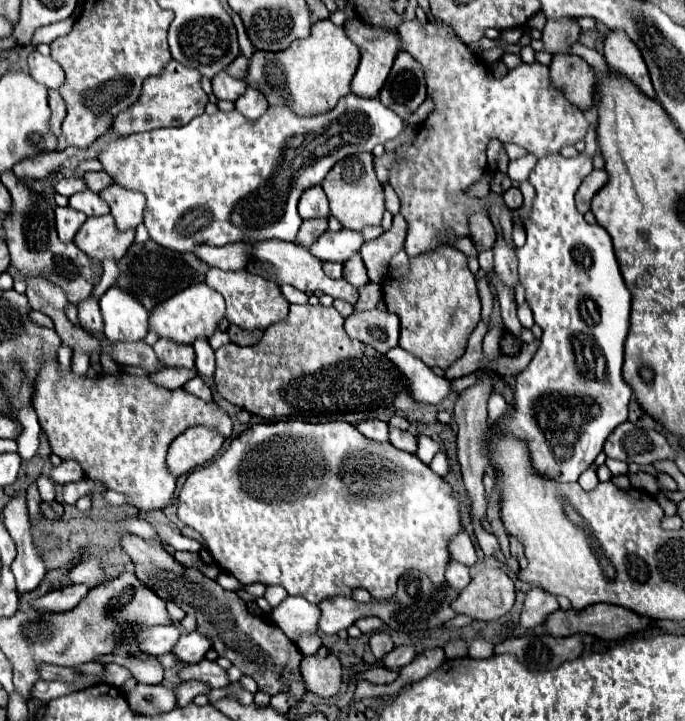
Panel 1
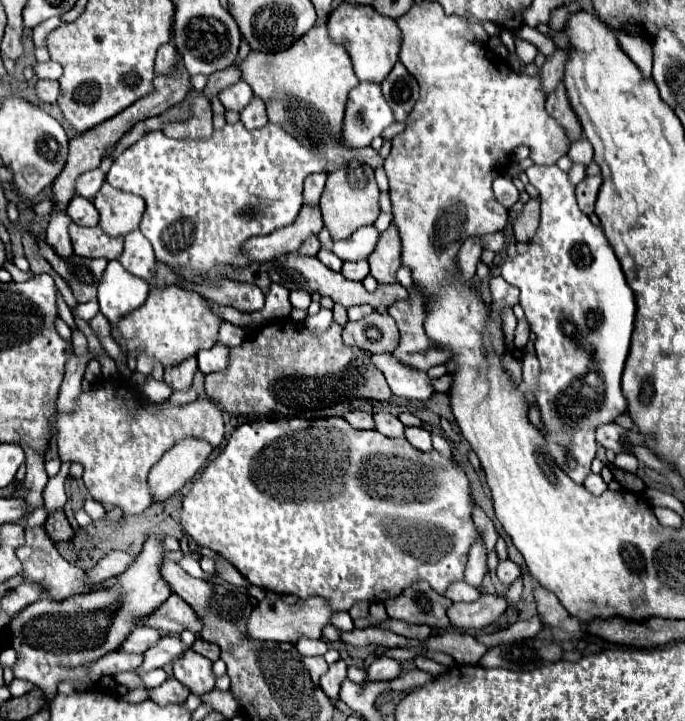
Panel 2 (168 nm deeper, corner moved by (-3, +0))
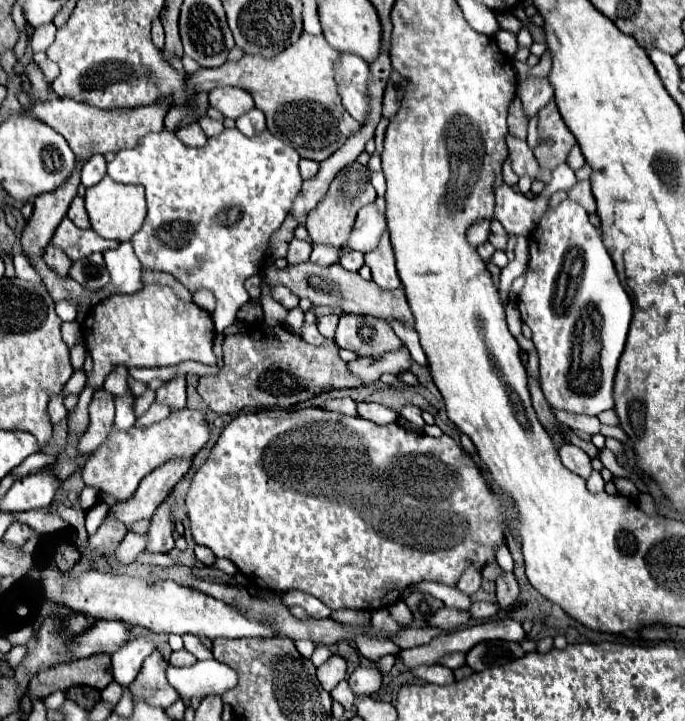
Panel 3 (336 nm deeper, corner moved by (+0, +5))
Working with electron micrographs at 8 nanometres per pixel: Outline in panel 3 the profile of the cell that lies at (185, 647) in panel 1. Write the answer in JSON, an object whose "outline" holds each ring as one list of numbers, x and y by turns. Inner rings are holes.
{"outline":[[137,636,137,638,129,640,127,644,123,644,111,656,115,682,119,682,121,686,129,686,131,680,135,680,135,676,139,674,139,668,143,666,143,660,153,650,157,650,157,644,149,636]]}

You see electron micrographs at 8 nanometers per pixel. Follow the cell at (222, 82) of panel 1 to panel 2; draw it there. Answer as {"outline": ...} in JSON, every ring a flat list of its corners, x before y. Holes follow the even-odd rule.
{"outline":[[238,81,232,87,222,89,222,93,218,95,218,99,222,101,226,111,238,111,238,113,250,103,252,97,254,97,254,93,244,81]]}

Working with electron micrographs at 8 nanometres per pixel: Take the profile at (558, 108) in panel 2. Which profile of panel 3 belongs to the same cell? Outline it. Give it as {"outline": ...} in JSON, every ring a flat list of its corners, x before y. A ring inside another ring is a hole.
{"outline":[[555,100,539,110,539,146,535,148,535,158,543,168,553,170,557,164,565,162,569,150,577,144,571,130,565,126]]}

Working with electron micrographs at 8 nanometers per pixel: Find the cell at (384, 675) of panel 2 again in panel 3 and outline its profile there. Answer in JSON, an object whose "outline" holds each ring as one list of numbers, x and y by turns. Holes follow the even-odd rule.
{"outline":[[377,664,357,666,355,672,349,676,349,686,357,696,375,694,381,688,381,682,383,682,383,672,377,668]]}

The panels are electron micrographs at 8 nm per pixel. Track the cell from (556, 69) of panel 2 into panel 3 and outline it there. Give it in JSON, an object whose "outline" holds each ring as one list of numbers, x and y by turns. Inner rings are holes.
{"outline":[[525,78,519,82,517,96,523,102,525,114,531,118,553,98,553,86,547,78]]}

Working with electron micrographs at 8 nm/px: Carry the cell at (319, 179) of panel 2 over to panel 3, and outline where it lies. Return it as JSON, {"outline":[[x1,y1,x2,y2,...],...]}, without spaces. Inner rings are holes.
{"outline":[[301,160,299,162,299,170,301,170,301,178,309,180,311,176,315,176,319,172,319,164,313,160]]}

